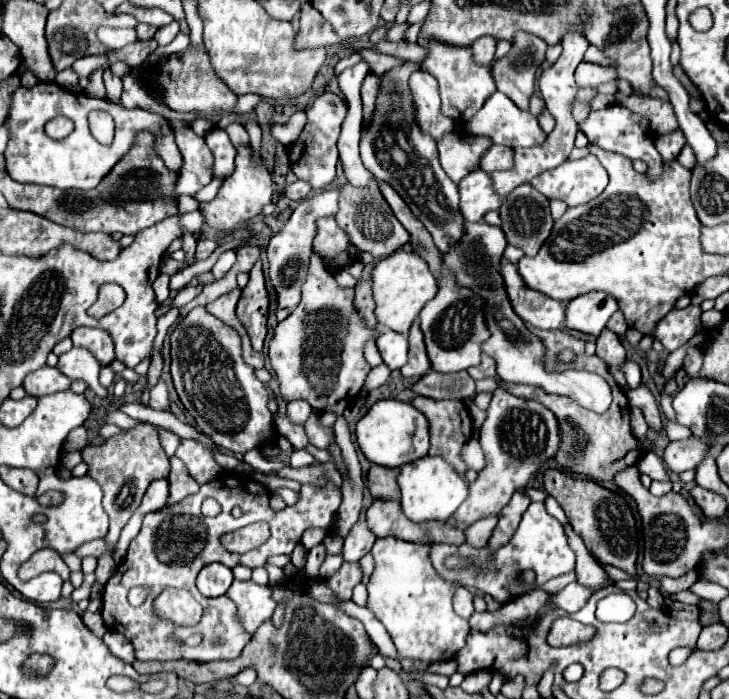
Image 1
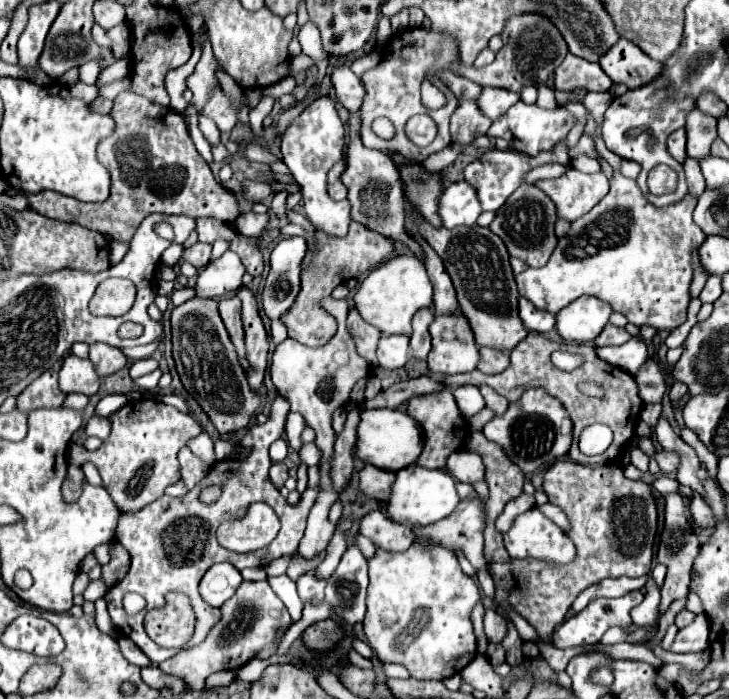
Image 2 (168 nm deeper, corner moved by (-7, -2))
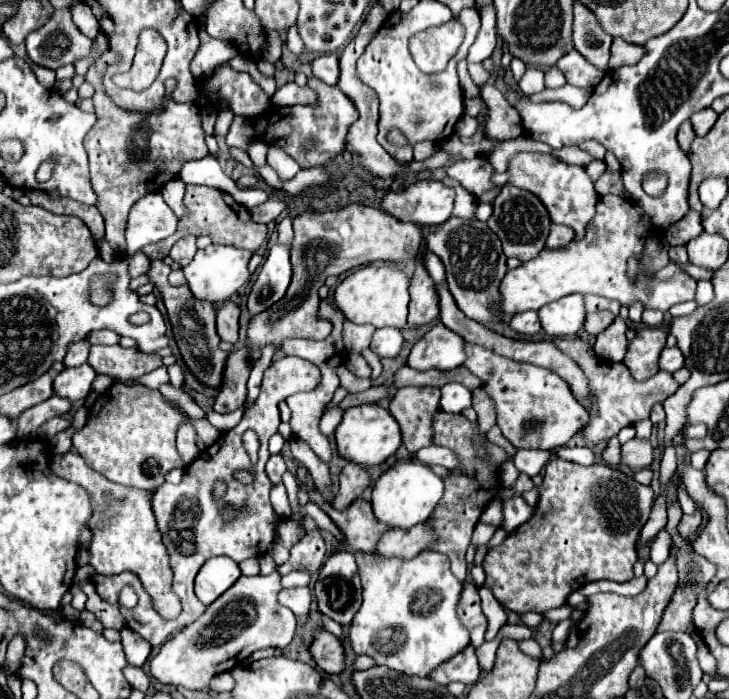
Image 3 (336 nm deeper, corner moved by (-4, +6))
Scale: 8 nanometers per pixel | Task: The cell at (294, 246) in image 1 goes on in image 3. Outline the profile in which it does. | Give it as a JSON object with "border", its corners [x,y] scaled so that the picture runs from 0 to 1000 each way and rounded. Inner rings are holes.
{"border":[[[377,348],[369,356],[366,373],[361,376],[358,391],[347,405],[339,428],[339,439],[344,451],[353,451],[369,442],[391,422],[399,402],[396,362],[399,362],[399,351],[388,351],[388,348]]]}

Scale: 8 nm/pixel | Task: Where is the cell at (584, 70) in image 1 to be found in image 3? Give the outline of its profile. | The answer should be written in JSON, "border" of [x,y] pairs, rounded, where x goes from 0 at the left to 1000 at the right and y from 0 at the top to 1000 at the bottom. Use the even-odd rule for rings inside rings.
{"border":[[[789,70],[767,84],[767,96],[770,96],[770,104],[775,107],[781,122],[789,122],[789,124],[797,124],[797,127],[808,127],[808,130],[813,130],[824,119],[824,113],[830,110],[830,104],[833,104],[833,102],[824,102],[816,93],[811,93]]]}

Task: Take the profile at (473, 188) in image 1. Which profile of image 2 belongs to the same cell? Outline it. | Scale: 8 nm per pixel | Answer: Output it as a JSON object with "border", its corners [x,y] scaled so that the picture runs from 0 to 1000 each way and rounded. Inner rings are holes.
{"border":[[[639,259],[615,265],[601,288],[601,310],[612,328],[623,328],[628,322],[650,322],[661,305],[658,288]]]}

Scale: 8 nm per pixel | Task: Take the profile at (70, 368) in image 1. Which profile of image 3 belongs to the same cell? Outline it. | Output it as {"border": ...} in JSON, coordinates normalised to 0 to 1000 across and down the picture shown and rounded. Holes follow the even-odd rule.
{"border":[[[117,519],[108,525],[89,525],[73,545],[73,557],[78,565],[92,568],[97,574],[117,571],[125,562],[125,548],[130,545],[130,528]]]}

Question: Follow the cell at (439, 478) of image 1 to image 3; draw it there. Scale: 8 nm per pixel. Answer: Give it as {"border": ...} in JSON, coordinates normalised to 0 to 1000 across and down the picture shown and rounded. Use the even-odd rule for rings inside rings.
{"border":[[[553,660],[528,674],[512,697],[512,731],[514,740],[536,754],[567,754],[572,748],[580,748],[591,740],[599,720],[605,717],[610,705],[610,691],[605,682],[599,682],[588,665],[580,665],[575,660]]]}

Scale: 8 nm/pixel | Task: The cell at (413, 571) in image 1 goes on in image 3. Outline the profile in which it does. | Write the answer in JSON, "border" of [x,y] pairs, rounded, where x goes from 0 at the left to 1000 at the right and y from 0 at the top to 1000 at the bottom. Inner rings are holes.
{"border":[[[586,785],[567,800],[553,797],[520,797],[520,791],[487,791],[492,823],[498,834],[498,866],[481,888],[479,914],[492,937],[514,940],[517,951],[528,951],[553,966],[586,969],[597,954],[635,931],[646,914],[641,897],[627,883],[627,866],[635,848],[635,831],[630,831],[619,814],[613,794]]]}

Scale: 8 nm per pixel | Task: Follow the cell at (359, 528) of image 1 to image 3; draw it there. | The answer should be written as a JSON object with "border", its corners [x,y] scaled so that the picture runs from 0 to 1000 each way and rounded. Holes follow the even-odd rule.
{"border":[[[457,791],[438,817],[432,854],[438,874],[465,894],[479,894],[495,866],[495,828],[484,791]]]}

